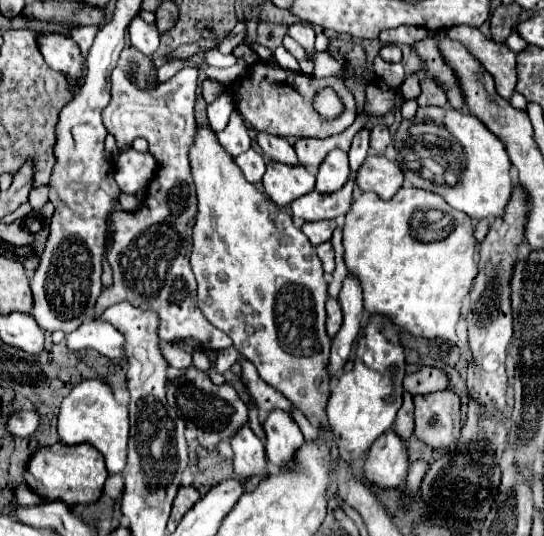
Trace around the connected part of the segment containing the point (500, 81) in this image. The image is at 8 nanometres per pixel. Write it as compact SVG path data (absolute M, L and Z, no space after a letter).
M461 25L461 27L451 27L447 31L449 39L461 41L479 61L481 65L493 75L497 93L503 99L511 99L515 91L515 53L509 51L505 45L499 45L491 39L487 39L479 29Z

